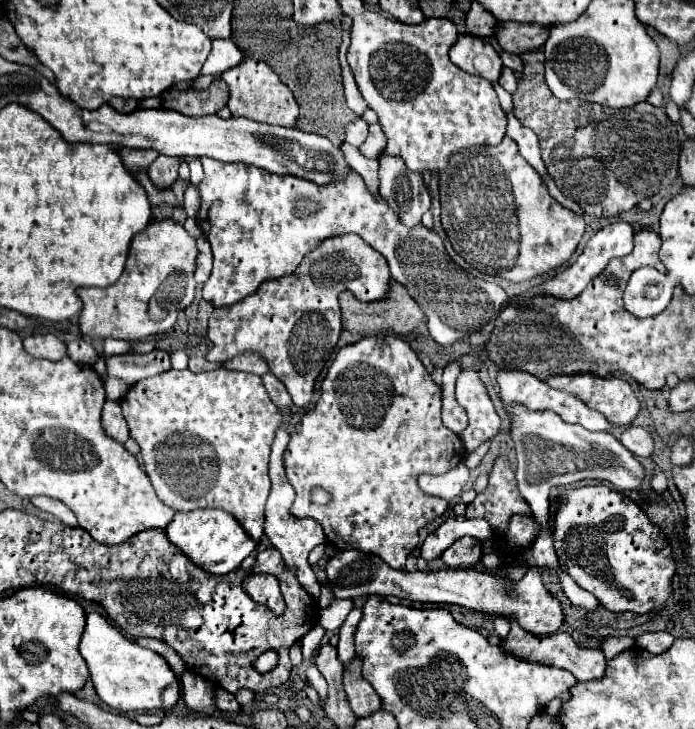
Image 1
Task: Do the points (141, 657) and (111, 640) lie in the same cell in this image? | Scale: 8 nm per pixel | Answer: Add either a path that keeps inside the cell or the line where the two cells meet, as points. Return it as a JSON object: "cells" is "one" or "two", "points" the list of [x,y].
{"cells":"one","points":[[126,646]]}

